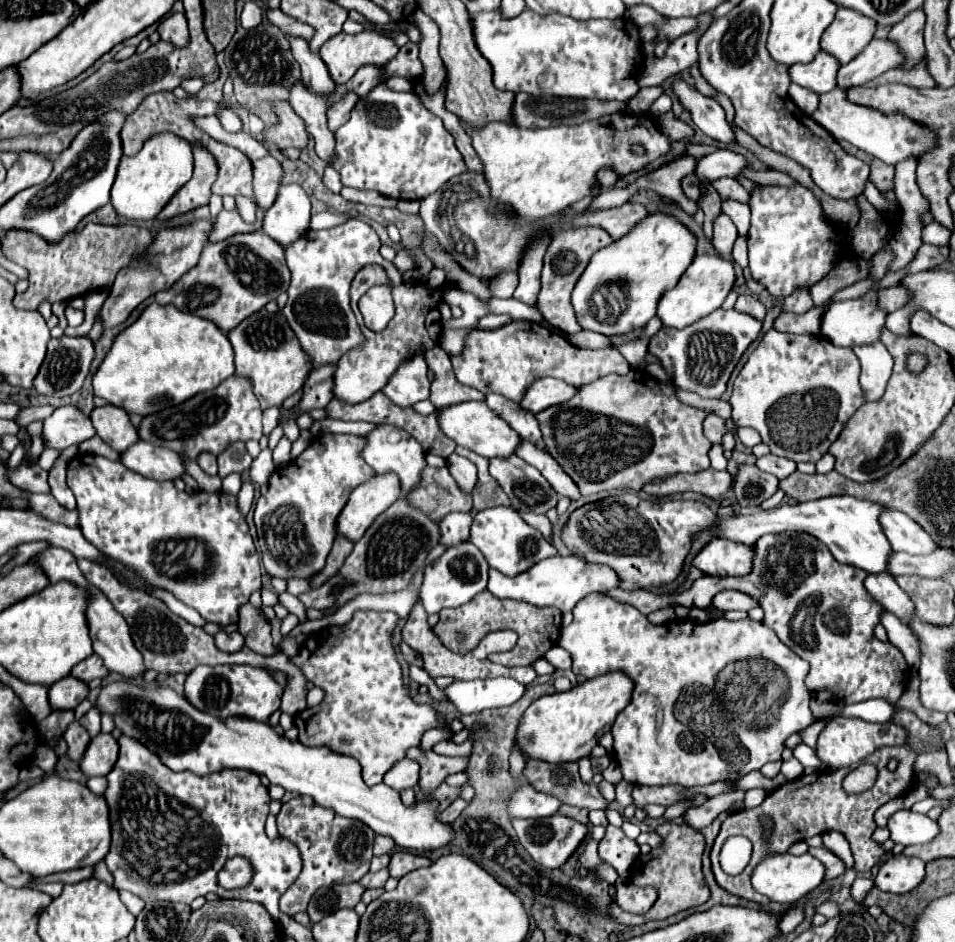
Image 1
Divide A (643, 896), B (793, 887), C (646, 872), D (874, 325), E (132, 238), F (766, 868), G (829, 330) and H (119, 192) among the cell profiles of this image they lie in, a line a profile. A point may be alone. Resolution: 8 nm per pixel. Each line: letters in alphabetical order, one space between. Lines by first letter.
A
B F
C
D G
E
H

